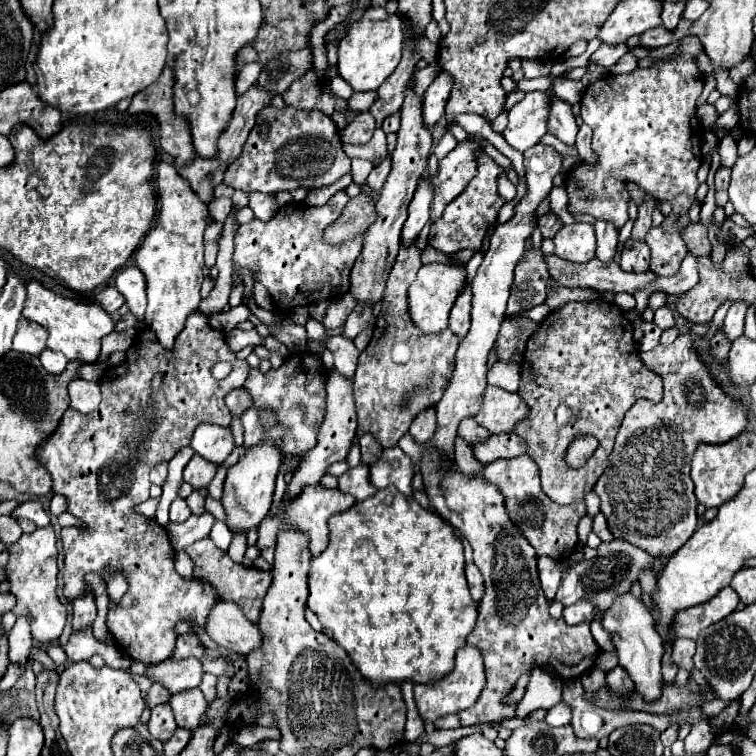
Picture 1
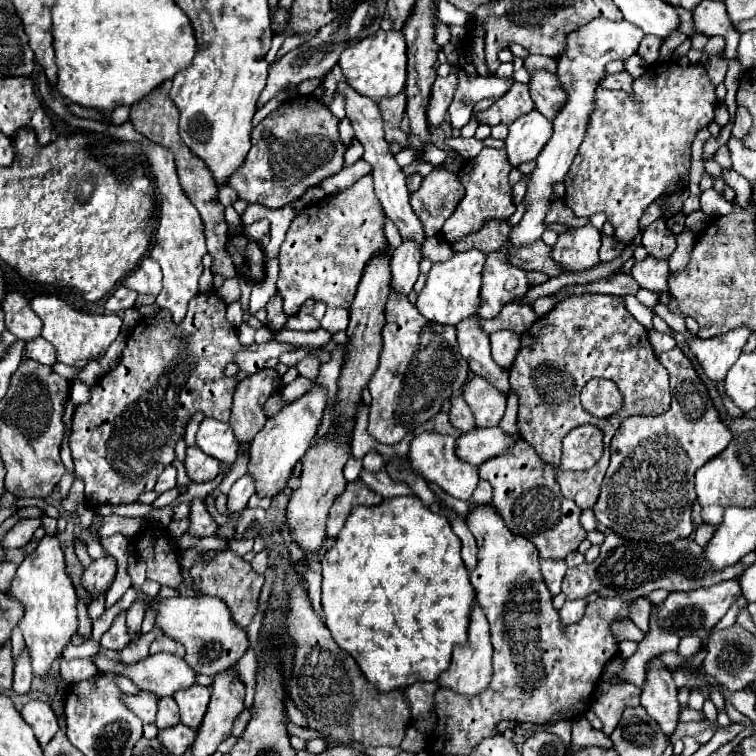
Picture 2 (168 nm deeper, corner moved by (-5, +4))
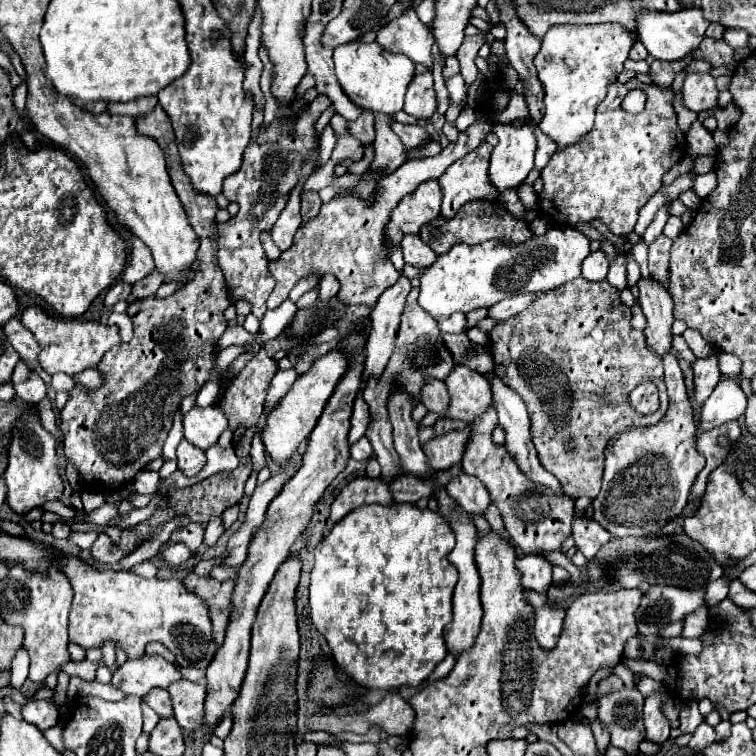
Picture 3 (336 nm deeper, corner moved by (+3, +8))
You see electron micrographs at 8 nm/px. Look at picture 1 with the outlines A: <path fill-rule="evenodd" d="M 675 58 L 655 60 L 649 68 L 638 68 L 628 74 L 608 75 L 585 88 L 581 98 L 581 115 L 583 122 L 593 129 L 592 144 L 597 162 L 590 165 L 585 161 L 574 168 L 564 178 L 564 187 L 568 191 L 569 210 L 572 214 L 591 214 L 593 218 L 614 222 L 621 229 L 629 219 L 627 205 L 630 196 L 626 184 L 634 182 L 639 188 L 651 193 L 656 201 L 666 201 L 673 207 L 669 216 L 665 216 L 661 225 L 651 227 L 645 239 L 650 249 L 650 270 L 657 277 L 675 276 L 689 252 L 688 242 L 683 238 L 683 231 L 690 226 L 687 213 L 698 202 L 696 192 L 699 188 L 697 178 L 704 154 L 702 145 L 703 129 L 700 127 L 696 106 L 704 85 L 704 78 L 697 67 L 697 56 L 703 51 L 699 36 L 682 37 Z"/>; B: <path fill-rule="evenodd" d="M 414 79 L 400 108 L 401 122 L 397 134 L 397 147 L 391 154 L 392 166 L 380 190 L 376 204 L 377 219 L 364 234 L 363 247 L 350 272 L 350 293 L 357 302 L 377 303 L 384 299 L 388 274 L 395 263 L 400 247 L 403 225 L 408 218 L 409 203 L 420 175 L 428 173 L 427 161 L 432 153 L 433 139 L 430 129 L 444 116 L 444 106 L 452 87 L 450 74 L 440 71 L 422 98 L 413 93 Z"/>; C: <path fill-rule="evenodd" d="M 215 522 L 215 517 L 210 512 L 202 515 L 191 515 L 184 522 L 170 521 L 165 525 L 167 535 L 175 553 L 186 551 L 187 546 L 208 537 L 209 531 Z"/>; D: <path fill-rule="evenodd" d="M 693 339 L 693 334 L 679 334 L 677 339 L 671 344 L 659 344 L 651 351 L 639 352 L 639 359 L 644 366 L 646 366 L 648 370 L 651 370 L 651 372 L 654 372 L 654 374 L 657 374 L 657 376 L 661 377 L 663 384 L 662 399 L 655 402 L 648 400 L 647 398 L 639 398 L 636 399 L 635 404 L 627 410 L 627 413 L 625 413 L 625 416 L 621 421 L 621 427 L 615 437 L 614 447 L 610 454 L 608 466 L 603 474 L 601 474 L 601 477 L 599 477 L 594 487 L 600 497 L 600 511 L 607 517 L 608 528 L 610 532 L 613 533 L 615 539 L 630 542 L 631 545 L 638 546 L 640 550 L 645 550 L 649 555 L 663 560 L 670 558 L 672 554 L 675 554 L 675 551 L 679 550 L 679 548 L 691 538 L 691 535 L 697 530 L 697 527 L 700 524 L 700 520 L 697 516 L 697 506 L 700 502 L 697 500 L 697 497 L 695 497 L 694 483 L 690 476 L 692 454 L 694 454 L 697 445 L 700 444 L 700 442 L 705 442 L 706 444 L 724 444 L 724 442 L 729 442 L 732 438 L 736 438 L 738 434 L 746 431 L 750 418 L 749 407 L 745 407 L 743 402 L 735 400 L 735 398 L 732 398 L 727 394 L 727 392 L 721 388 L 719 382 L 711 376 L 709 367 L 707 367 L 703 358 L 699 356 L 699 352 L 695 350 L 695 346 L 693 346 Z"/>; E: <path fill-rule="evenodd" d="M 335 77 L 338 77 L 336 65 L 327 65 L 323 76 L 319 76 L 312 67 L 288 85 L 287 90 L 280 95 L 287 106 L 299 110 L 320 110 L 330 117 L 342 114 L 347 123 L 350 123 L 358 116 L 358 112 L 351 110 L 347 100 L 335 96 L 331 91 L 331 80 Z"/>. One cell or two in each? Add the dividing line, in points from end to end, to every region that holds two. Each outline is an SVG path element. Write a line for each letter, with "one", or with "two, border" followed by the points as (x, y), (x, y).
A: one
B: two, border (422, 99), (422, 121), (430, 128)
C: one
D: one
E: one

